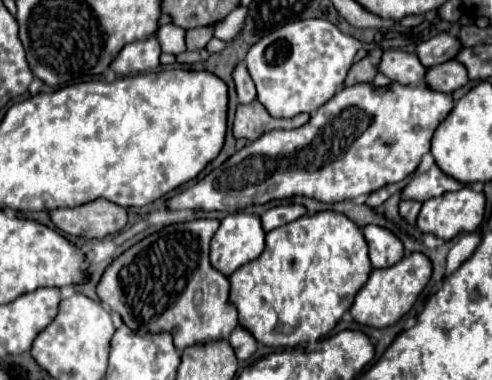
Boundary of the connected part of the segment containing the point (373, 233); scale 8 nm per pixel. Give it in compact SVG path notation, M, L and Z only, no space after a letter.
M366 225L362 233L368 241L370 261L374 269L390 267L404 257L404 245L390 229L378 225Z

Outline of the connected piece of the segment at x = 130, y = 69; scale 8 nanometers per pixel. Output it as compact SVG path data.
M152 35L148 39L140 39L140 41L132 41L124 45L110 67L118 75L140 73L140 71L158 67L160 65L158 57L160 57L160 45L158 45L158 39Z

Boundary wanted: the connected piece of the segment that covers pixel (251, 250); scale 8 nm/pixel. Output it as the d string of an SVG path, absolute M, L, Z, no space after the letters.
M234 213L234 215L228 215L226 219L222 219L220 229L212 237L210 259L218 271L222 271L224 275L230 275L244 263L256 259L264 251L264 247L266 247L266 231L262 229L260 217L254 213Z

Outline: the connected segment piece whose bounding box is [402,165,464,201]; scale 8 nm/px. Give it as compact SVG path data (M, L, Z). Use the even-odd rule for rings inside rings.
M434 165L428 173L422 173L410 179L410 183L402 189L402 199L426 201L432 197L440 197L442 193L448 193L448 191L458 191L462 187L464 183L452 179L440 167Z

